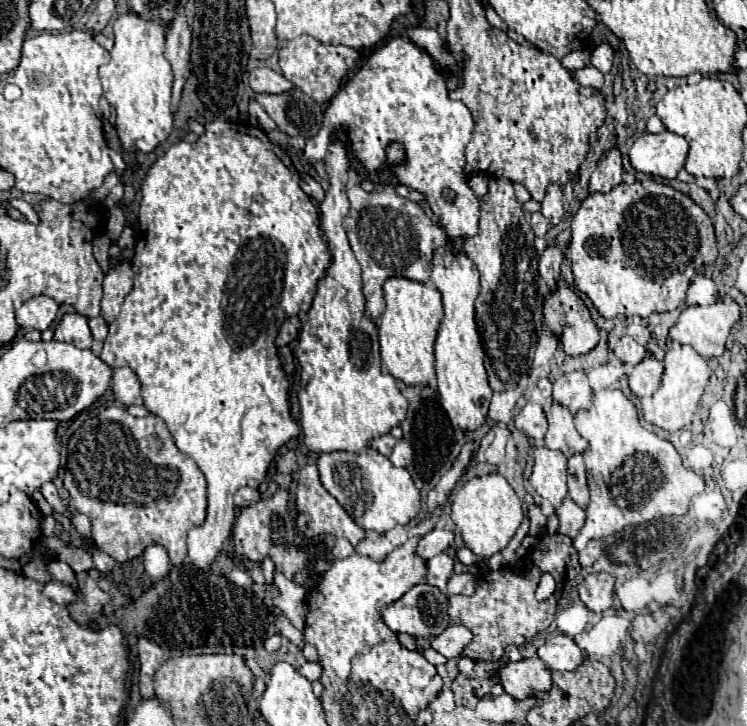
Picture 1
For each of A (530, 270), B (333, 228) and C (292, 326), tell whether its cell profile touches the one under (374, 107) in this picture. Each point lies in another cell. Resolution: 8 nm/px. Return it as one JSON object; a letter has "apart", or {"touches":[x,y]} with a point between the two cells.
{"A":{"touches":[478,221]},"B":{"touches":[328,145]},"C":"apart"}

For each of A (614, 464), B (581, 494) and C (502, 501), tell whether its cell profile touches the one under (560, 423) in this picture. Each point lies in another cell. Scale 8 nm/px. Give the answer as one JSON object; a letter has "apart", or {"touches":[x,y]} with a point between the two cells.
{"A":{"touches":[582,437]},"B":{"touches":[573,454]},"C":"apart"}

